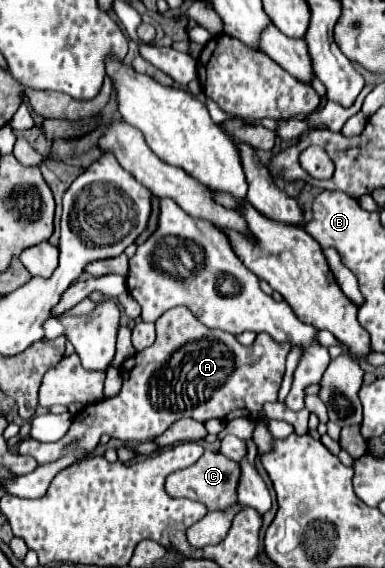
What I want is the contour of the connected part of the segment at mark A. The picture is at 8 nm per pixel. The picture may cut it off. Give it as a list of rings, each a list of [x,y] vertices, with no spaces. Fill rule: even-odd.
[[[184,306],[172,308],[156,320],[156,342],[142,352],[136,352],[132,356],[132,360],[122,364],[124,382],[122,382],[122,390],[118,396],[88,404],[78,416],[74,416],[70,430],[58,442],[44,444],[34,438],[26,438],[26,440],[18,442],[18,452],[36,458],[38,464],[48,464],[48,462],[54,462],[54,460],[66,456],[68,452],[72,452],[72,448],[94,450],[96,444],[100,442],[102,434],[108,434],[122,442],[150,442],[150,440],[158,438],[162,432],[166,432],[168,426],[172,426],[172,422],[186,418],[186,416],[194,418],[198,422],[206,422],[210,418],[218,418],[222,422],[230,422],[240,416],[250,418],[256,422],[254,444],[258,446],[258,452],[260,454],[268,452],[272,448],[272,436],[266,428],[268,418],[262,414],[262,404],[276,402],[278,388],[280,388],[280,382],[282,382],[284,370],[286,370],[288,352],[290,352],[290,344],[280,344],[264,332],[260,332],[256,336],[252,346],[244,346],[236,340],[236,336],[232,336],[224,330],[212,330],[212,328],[200,324],[188,308],[184,308]]]

